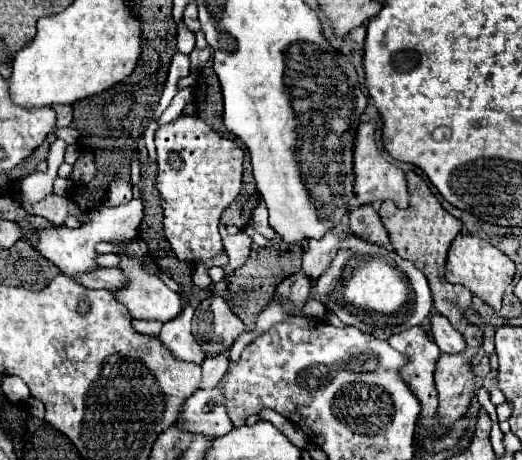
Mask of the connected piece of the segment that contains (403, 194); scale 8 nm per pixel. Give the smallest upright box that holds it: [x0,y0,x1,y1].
[355,123,409,207]

